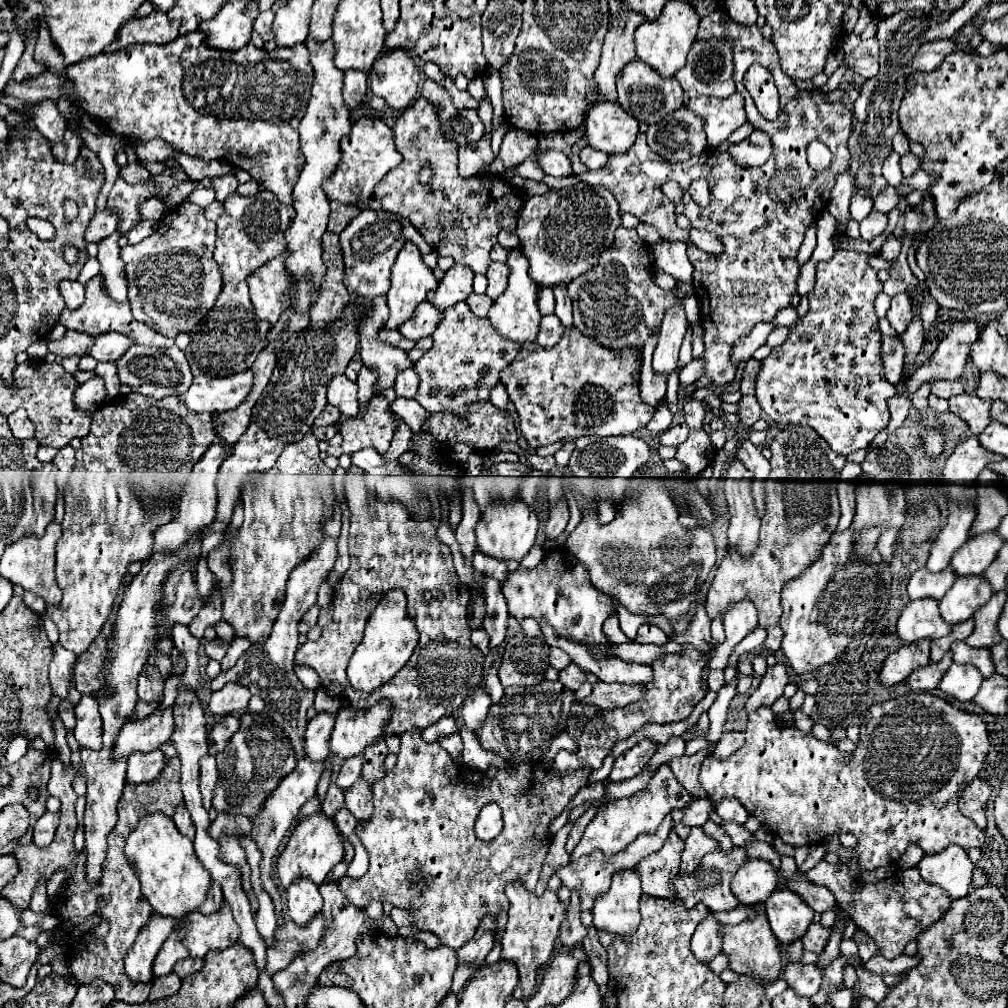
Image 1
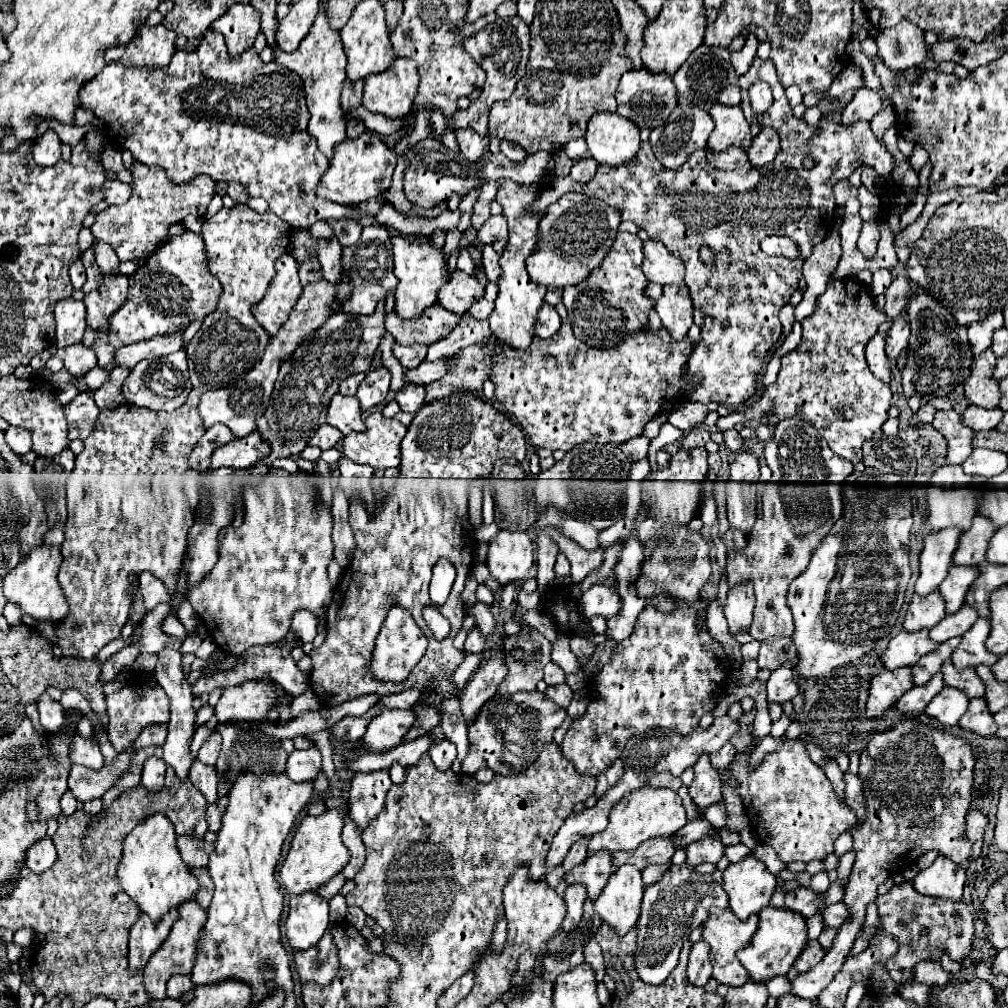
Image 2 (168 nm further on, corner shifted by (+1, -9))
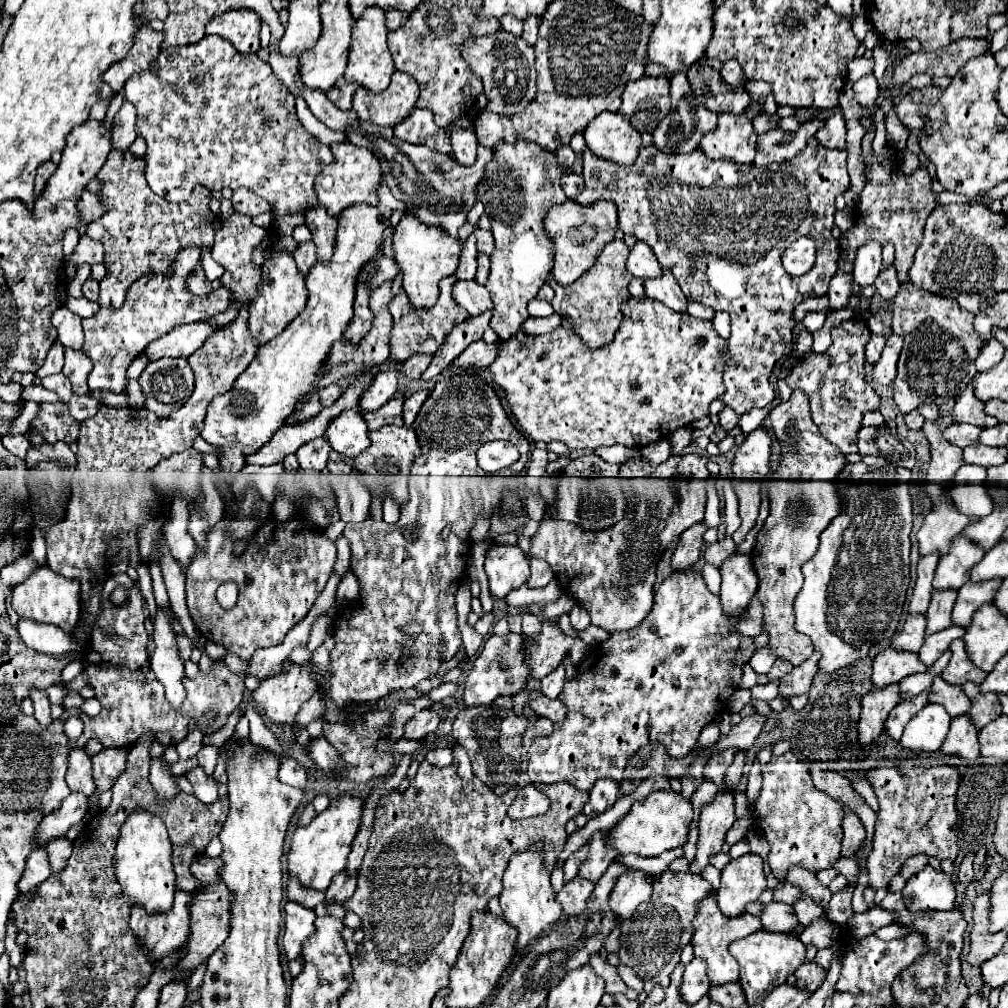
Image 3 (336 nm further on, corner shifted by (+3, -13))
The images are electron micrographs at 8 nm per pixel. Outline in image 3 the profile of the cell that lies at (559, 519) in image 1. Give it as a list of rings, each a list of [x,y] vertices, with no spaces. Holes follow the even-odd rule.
[[[532,558],[530,570],[532,570],[532,576],[530,576],[530,580],[526,582],[528,588],[544,588],[550,580],[554,580],[554,574],[552,574],[550,566],[548,566],[544,560]]]

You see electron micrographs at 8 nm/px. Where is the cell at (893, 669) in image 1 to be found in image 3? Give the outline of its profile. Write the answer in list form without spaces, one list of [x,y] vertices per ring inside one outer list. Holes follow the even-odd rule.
[[[892,684],[884,690],[870,690],[862,698],[862,712],[858,720],[858,744],[866,746],[874,742],[882,730],[890,710],[900,702],[898,684]]]

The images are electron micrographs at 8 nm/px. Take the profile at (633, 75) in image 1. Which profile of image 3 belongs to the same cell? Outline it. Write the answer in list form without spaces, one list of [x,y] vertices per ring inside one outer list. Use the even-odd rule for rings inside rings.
[[[644,76],[628,82],[622,94],[620,114],[628,116],[632,128],[638,132],[654,132],[660,120],[670,112],[670,86],[668,78]]]

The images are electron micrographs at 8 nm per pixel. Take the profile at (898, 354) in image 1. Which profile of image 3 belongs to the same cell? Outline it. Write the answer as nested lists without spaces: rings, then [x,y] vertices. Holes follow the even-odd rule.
[[[872,334],[872,338],[868,340],[868,344],[866,344],[866,360],[870,364],[878,362],[878,358],[882,354],[882,348],[884,348],[884,342],[886,342],[886,338],[880,336],[880,334]]]

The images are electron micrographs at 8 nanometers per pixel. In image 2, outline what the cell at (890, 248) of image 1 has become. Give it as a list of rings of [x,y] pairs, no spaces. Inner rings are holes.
[[[878,268],[874,272],[874,278],[872,278],[872,284],[870,284],[870,292],[872,296],[878,296],[878,294],[884,294],[886,288],[890,286],[892,282],[892,272],[888,268]]]

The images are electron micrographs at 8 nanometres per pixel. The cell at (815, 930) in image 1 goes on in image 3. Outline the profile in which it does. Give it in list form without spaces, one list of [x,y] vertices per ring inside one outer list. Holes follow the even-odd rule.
[[[810,962],[810,964],[802,964],[796,970],[796,978],[798,978],[796,986],[800,990],[808,990],[808,994],[814,994],[822,986],[826,974],[824,974],[824,970],[816,962]]]

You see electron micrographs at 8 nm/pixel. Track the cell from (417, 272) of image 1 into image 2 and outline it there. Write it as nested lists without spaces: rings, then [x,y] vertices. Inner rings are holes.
[[[402,236],[392,238],[392,254],[394,254],[394,276],[398,278],[398,288],[394,294],[396,296],[394,312],[404,320],[418,318],[418,314],[422,314],[424,308],[428,308],[436,302],[438,290],[448,280],[444,256],[440,250],[432,248],[428,240],[408,242]]]

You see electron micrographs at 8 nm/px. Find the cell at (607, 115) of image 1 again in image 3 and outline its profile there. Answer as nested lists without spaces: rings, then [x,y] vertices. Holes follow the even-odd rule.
[[[620,112],[598,114],[584,130],[588,148],[604,160],[628,166],[636,160],[642,136]]]

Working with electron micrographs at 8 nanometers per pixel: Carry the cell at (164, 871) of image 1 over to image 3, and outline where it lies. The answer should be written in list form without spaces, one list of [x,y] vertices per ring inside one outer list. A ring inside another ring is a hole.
[[[134,810],[126,822],[120,828],[120,836],[116,840],[116,852],[114,852],[114,872],[116,878],[122,886],[122,892],[138,906],[144,906],[144,910],[148,912],[166,912],[172,908],[174,902],[174,892],[176,892],[176,874],[172,868],[172,842],[168,840],[168,832],[164,822],[160,822],[160,818],[156,818],[156,814],[150,814],[146,810]]]

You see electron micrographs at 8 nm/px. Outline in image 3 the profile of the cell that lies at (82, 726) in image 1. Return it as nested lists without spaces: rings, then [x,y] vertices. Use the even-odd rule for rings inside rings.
[[[82,748],[72,750],[68,756],[66,782],[72,792],[82,792],[88,798],[96,790],[94,780],[92,780],[92,762],[90,762],[90,756]]]

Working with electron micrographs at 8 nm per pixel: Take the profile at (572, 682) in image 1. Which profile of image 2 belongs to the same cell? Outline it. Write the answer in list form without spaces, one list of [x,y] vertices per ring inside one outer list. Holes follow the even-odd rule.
[[[558,684],[558,686],[548,686],[546,688],[546,696],[550,698],[550,700],[554,700],[558,706],[562,706],[562,708],[566,708],[568,704],[570,704],[570,700],[572,700],[572,688],[568,686],[568,684]]]

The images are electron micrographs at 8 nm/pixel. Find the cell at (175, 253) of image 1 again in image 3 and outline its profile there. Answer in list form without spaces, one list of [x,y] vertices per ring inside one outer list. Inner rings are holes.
[[[184,248],[176,258],[176,274],[174,276],[162,276],[162,274],[148,274],[142,276],[138,282],[132,284],[128,290],[126,302],[118,310],[98,312],[92,318],[82,320],[84,326],[84,352],[92,360],[92,372],[88,374],[88,386],[90,390],[110,390],[116,394],[122,394],[128,384],[126,370],[132,364],[132,360],[146,350],[150,342],[156,338],[162,338],[172,328],[188,322],[200,322],[208,320],[220,312],[224,312],[232,302],[230,290],[214,290],[210,296],[194,296],[184,288],[184,282],[188,274],[194,270],[194,266],[200,260],[198,248]]]

